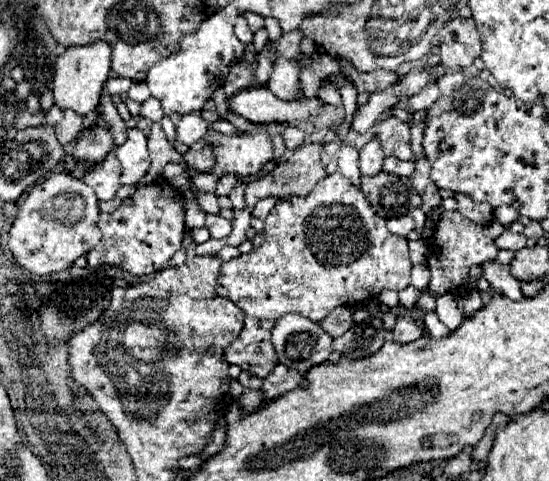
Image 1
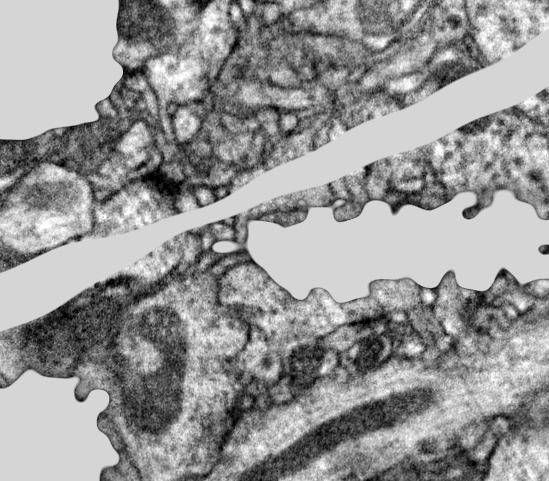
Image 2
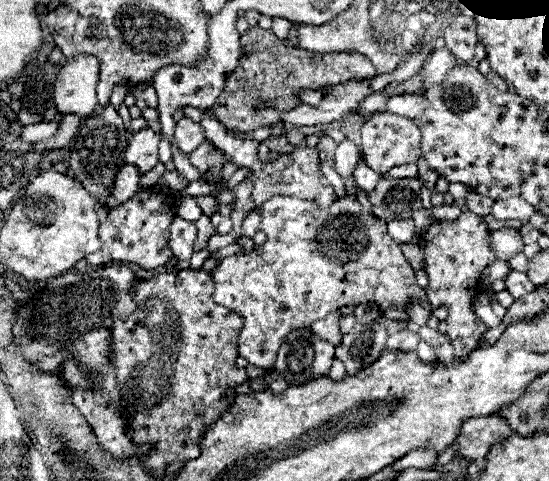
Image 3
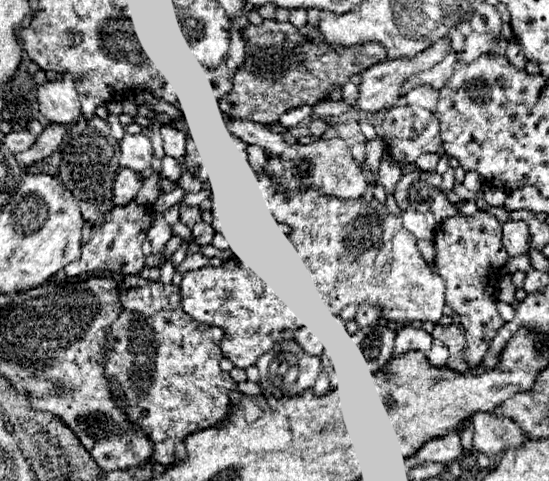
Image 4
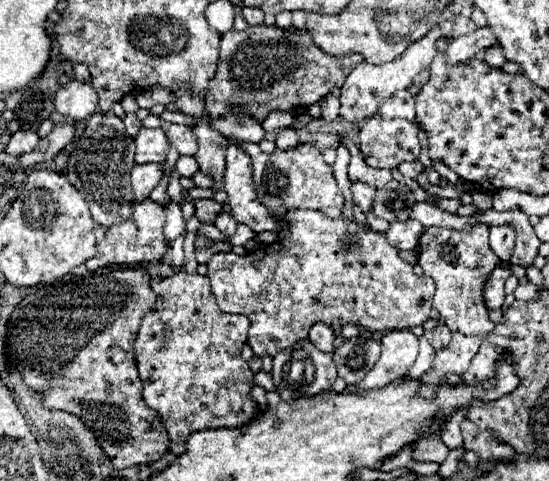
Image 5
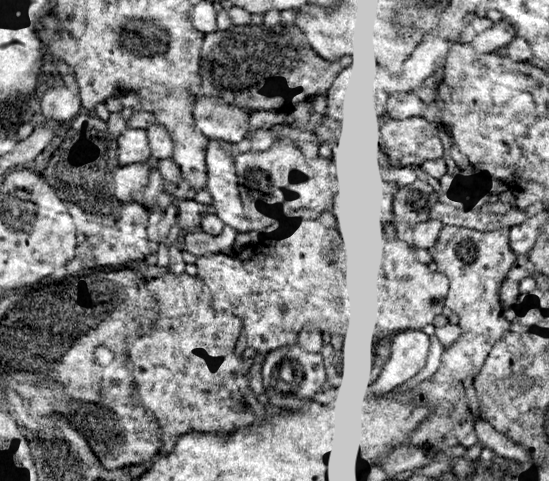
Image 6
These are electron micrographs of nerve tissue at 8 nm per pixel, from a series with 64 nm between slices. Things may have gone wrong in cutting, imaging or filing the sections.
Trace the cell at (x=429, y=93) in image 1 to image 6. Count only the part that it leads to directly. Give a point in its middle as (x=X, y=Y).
(x=400, y=108)

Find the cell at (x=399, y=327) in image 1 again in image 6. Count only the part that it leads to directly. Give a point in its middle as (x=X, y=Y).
(x=410, y=350)

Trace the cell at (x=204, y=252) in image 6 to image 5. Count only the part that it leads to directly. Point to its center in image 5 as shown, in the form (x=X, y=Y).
(x=243, y=234)

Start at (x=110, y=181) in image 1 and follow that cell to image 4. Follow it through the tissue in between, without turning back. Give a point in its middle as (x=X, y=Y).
(x=126, y=185)

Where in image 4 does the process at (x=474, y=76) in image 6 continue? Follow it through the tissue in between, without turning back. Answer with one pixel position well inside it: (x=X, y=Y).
(x=518, y=132)

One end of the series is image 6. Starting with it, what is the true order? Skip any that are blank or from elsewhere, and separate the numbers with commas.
6, 5, 4, 3, 2, 1

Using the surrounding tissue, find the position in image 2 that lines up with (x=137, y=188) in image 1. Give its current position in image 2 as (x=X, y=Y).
(x=133, y=179)

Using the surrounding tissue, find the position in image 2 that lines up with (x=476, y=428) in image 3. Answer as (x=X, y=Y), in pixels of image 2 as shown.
(x=477, y=431)

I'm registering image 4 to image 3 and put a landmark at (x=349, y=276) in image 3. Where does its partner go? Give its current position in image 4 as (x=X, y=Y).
(x=361, y=271)

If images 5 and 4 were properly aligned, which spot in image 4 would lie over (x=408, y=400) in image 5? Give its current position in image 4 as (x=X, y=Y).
(x=423, y=394)

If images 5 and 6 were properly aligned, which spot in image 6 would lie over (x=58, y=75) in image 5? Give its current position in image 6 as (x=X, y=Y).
(x=44, y=75)

